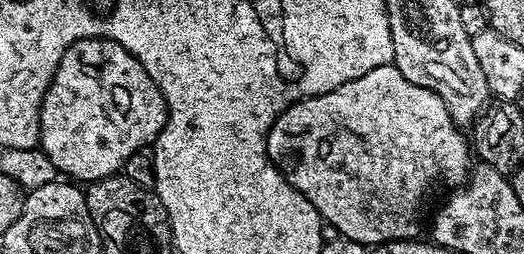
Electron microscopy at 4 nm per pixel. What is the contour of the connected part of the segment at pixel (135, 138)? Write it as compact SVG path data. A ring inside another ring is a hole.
M81 38L63 52L59 68L43 96L39 149L66 179L77 184L97 182L118 173L132 153L153 144L156 138L158 141L165 129L165 116L164 96L127 48L110 38Z

